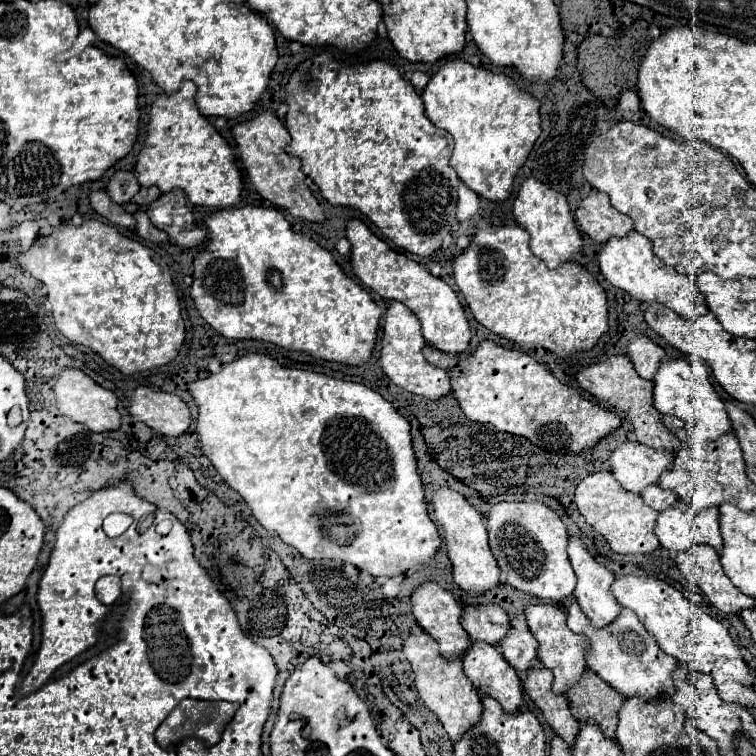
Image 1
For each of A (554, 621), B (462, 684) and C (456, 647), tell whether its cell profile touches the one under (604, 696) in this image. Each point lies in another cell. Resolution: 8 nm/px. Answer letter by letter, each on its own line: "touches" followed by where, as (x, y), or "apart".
A: touches (576, 682)
B: apart
C: apart

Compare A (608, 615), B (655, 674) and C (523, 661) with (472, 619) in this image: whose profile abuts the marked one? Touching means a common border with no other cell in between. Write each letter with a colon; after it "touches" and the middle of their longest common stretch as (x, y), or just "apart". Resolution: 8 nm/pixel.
A: apart
B: apart
C: touches (504, 636)

